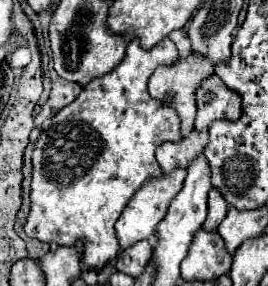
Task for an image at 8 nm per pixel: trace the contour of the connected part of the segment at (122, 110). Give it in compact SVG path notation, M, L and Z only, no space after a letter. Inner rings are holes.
M131 38L125 58L119 62L119 66L115 66L113 74L97 78L97 82L89 82L69 106L53 116L51 126L39 134L33 150L31 210L27 222L23 224L23 230L29 238L49 244L55 242L59 246L75 246L81 242L81 264L87 270L101 270L107 266L107 262L117 258L119 242L115 234L115 222L121 216L121 210L147 178L161 172L161 166L155 158L155 148L167 140L181 140L179 118L175 110L157 98L151 98L147 92L147 82L153 70L159 64L175 62L175 56L179 56L179 52L169 38L161 40L151 50L141 50L137 38Z

